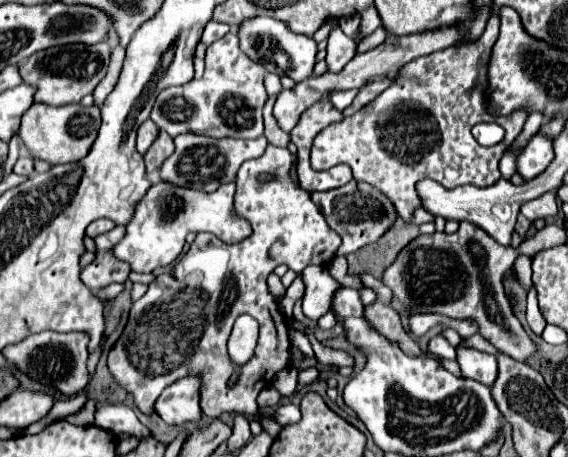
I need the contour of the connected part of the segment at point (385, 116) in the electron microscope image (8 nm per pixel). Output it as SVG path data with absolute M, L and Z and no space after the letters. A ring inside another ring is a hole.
M491 16L487 22L487 28L479 40L473 44L467 44L465 48L447 48L439 50L435 54L427 54L421 58L411 60L411 64L405 64L401 68L401 74L397 80L381 92L375 102L361 108L353 116L345 116L339 120L339 124L329 124L315 136L313 148L311 148L311 166L315 170L329 170L337 164L347 164L353 170L353 178L357 182L367 182L373 188L379 188L397 208L397 214L407 220L413 212L413 208L419 208L419 198L415 192L415 184L423 178L437 180L445 188L455 188L461 184L473 184L473 186L491 186L501 178L499 172L499 160L505 152L505 148L515 140L515 136L521 132L527 114L525 112L513 112L511 116L495 116L489 114L485 108L485 84L487 84L487 60L491 54L491 46L495 44L499 34L499 18ZM479 122L495 122L501 128L505 128L505 138L495 146L481 146L473 134L471 128Z

